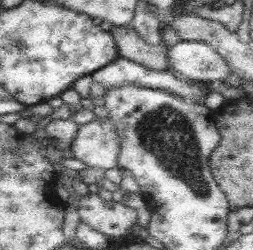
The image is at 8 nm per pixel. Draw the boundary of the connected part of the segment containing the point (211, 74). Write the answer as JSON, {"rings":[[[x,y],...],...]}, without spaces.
{"rings":[[[180,41],[167,47],[166,58],[166,65],[180,78],[205,83],[232,75],[224,59],[202,42]]]}

